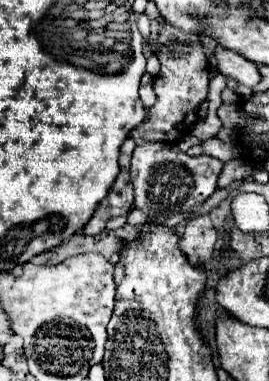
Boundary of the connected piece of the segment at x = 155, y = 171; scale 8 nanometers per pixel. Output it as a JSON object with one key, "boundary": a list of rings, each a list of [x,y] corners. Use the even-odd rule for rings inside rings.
{"boundary":[[[146,142],[134,148],[130,162],[130,178],[134,184],[134,206],[146,214],[150,222],[164,224],[172,216],[194,212],[216,190],[224,162],[212,156],[188,156],[174,142]]]}

